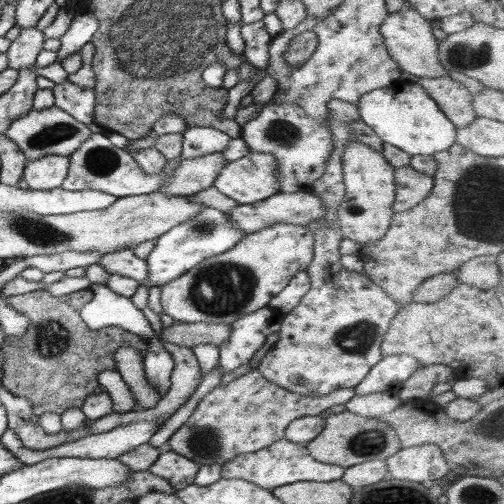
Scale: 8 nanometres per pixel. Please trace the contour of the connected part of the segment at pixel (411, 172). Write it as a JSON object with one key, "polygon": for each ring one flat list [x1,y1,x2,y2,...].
{"polygon":[[411,166,395,169,395,197,393,211,402,212,421,203,432,190,433,177,414,170]]}

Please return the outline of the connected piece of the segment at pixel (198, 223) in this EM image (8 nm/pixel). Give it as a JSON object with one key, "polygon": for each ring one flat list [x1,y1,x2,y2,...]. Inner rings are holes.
{"polygon":[[205,206,196,216,174,226,155,239,155,246,146,259,149,270,147,278,151,286,161,287,182,276,204,259,230,250,244,235,245,232,237,228,225,212]]}

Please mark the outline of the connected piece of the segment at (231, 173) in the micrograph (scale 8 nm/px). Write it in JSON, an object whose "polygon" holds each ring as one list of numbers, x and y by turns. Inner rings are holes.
{"polygon":[[250,151,246,156,228,162,214,180,214,186,228,198,239,204,252,204,265,200,281,192,279,185,279,168,273,154]]}

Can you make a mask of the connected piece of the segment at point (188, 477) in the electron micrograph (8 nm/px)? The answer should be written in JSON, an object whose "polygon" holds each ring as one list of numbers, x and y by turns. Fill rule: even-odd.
{"polygon":[[168,450,160,453,147,471,165,478,177,492,195,483,199,467,197,462]]}

